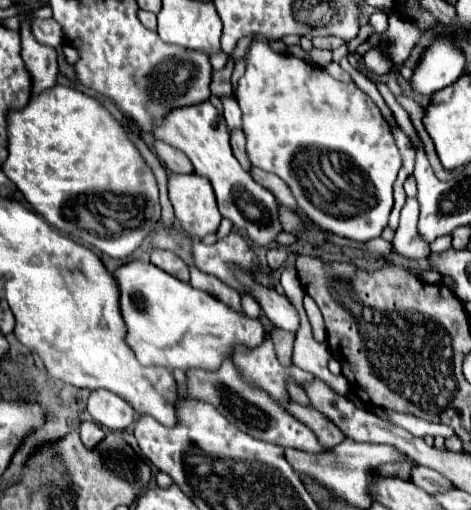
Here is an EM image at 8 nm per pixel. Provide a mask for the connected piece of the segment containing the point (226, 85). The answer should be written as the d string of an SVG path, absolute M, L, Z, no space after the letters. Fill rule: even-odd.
M229 59L227 65L221 71L215 71L215 79L211 81L211 93L215 97L231 95L231 73L233 73L233 61Z

